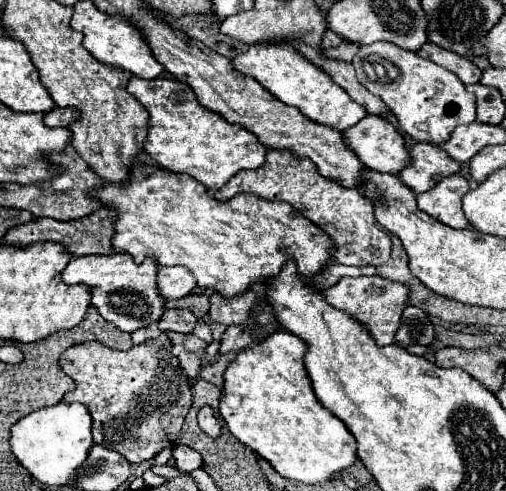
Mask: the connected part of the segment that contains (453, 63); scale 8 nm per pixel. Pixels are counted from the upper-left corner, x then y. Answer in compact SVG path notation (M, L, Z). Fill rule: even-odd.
M426 42L426 44L418 50L418 54L420 54L422 58L428 58L428 60L436 62L438 66L454 72L464 84L476 84L476 82L480 82L480 74L482 74L482 72L480 72L468 58L464 58L464 56L460 56L460 54L454 54L454 52L450 52L450 50L444 50L444 48L440 48L440 46L434 46L432 42Z

